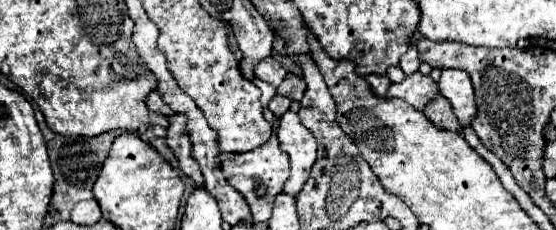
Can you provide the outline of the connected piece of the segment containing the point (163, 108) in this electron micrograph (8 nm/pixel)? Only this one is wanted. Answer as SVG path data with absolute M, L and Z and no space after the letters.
M154 91L152 95L148 95L148 109L156 111L156 113L162 113L162 115L168 115L168 117L174 115L174 111L168 109L168 105L162 101L162 97L160 97L158 91Z

